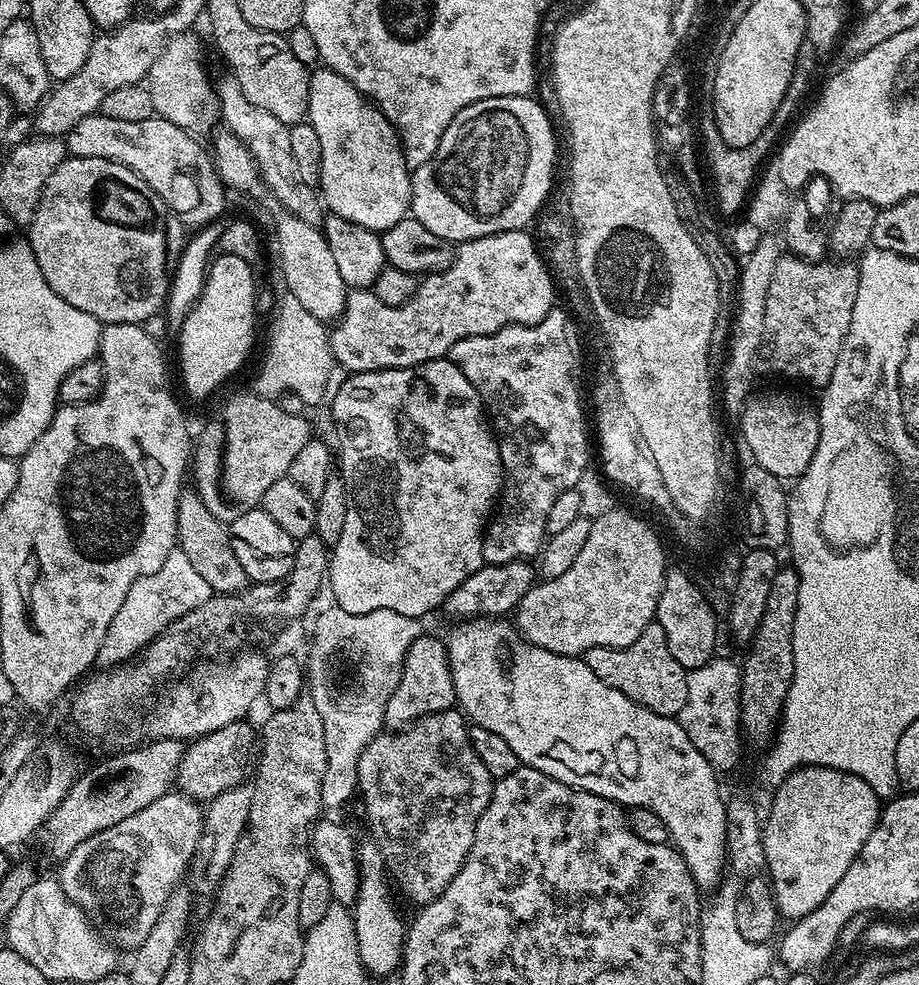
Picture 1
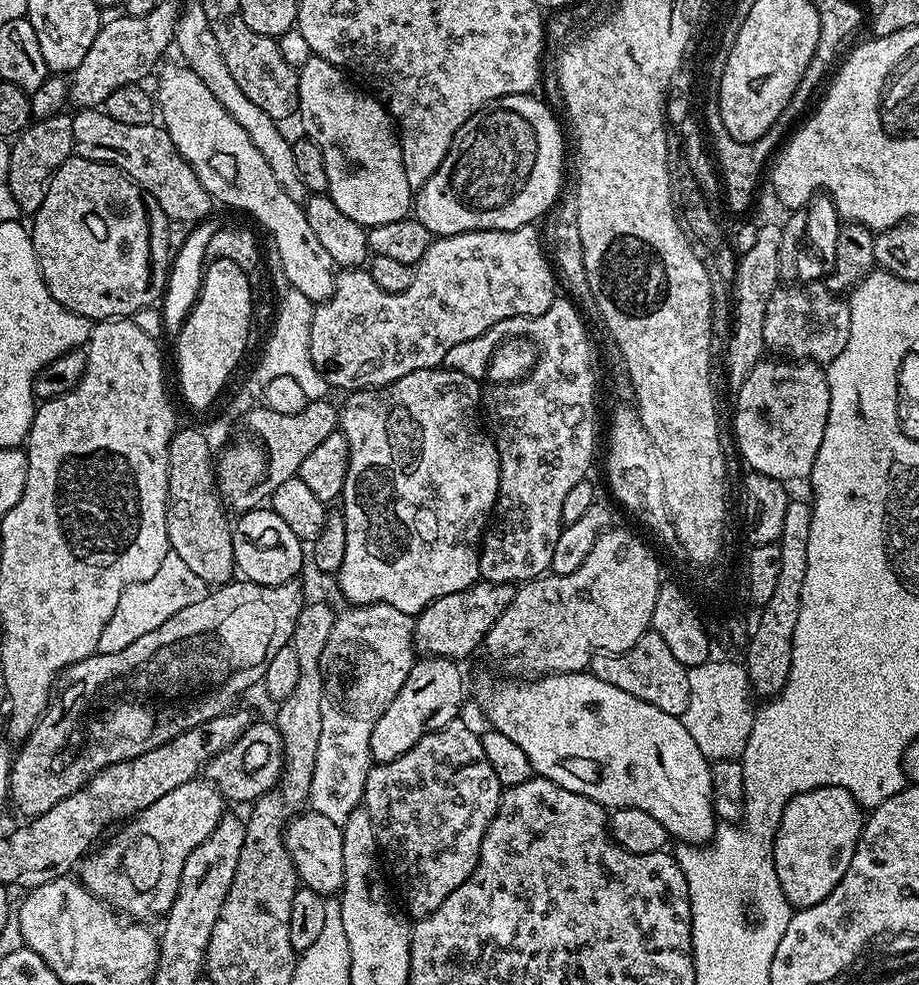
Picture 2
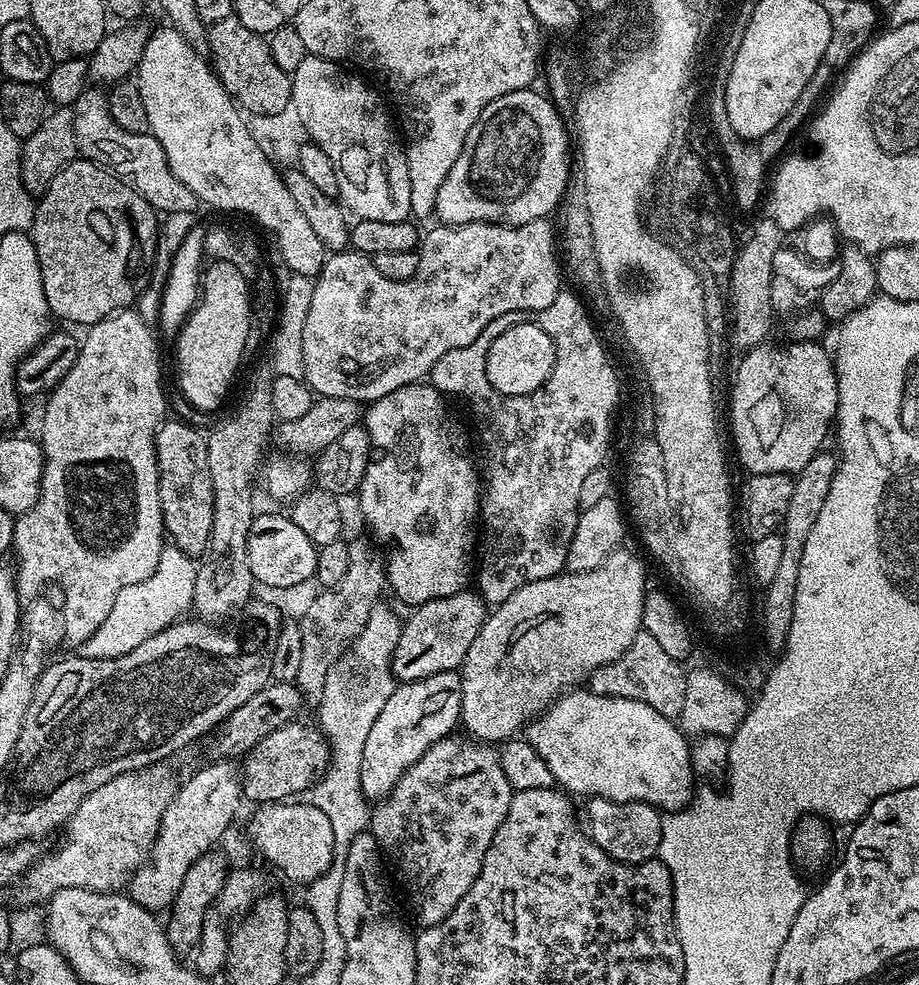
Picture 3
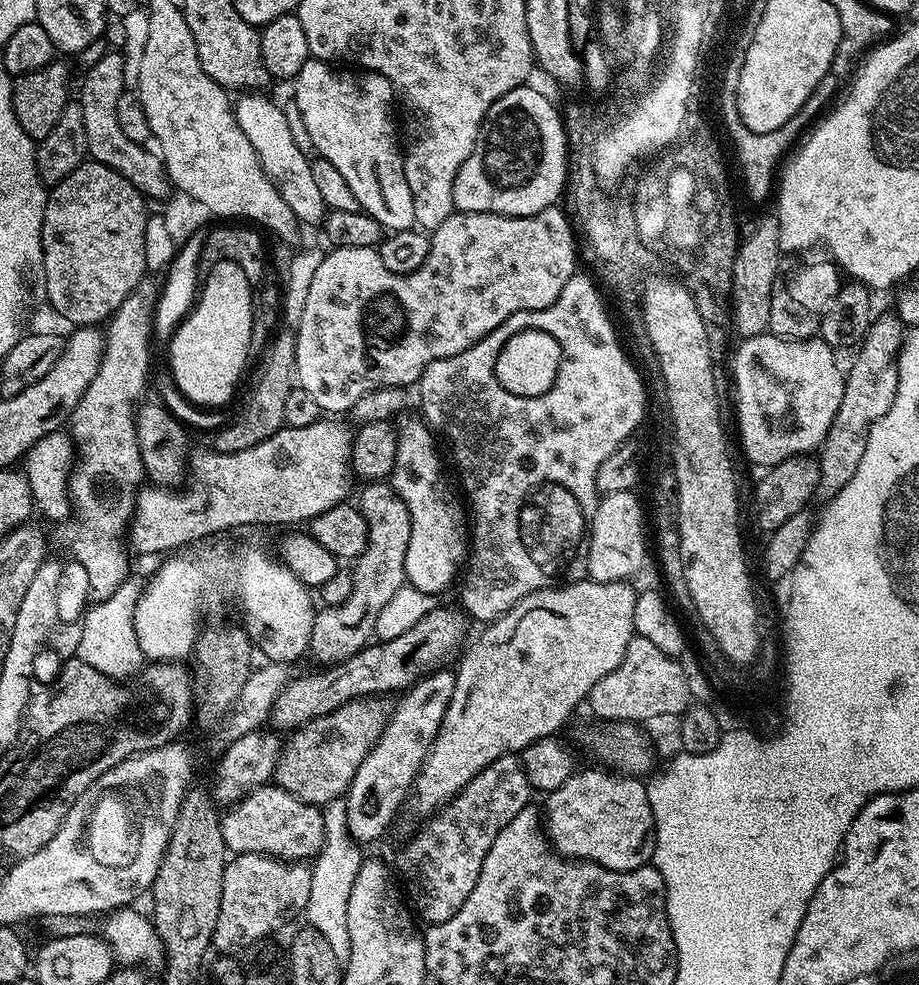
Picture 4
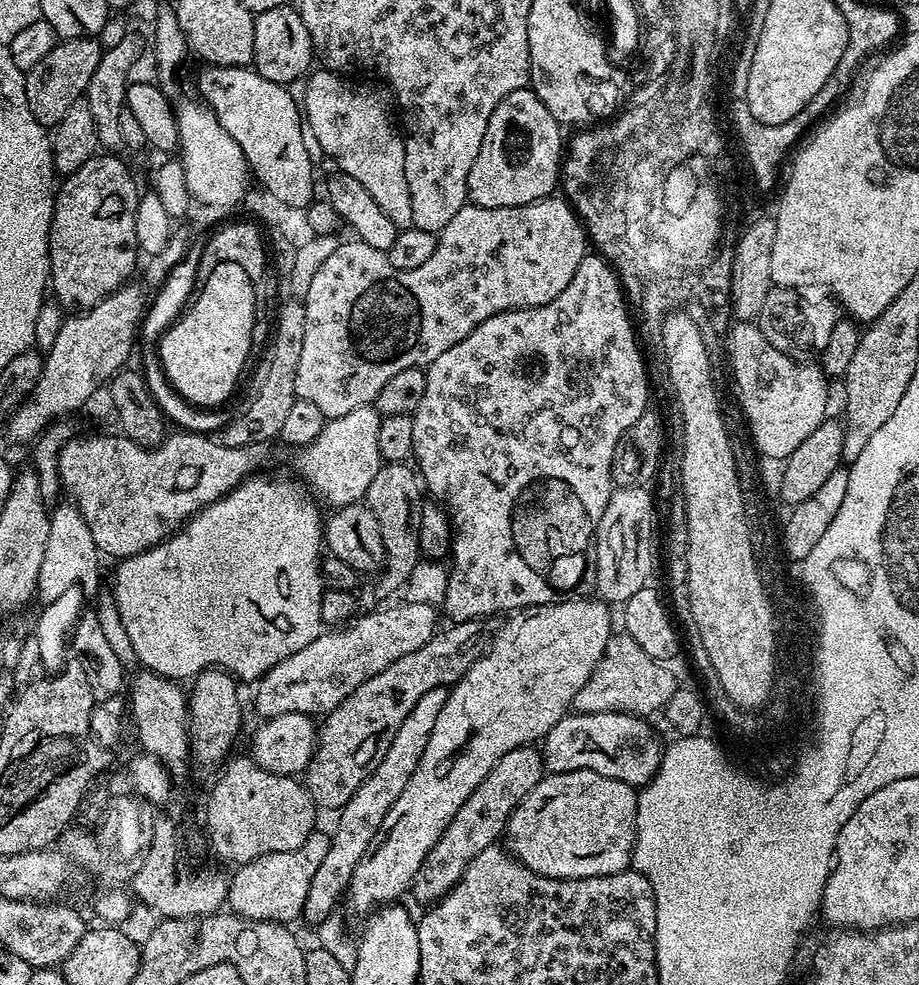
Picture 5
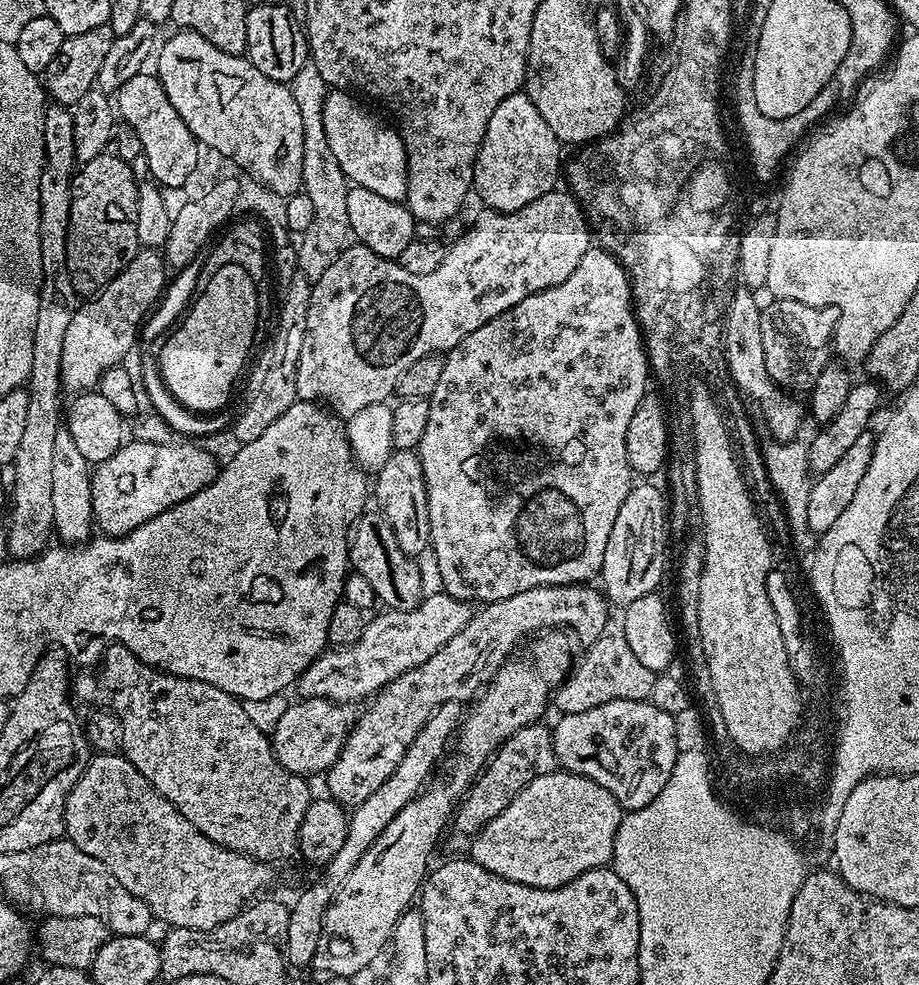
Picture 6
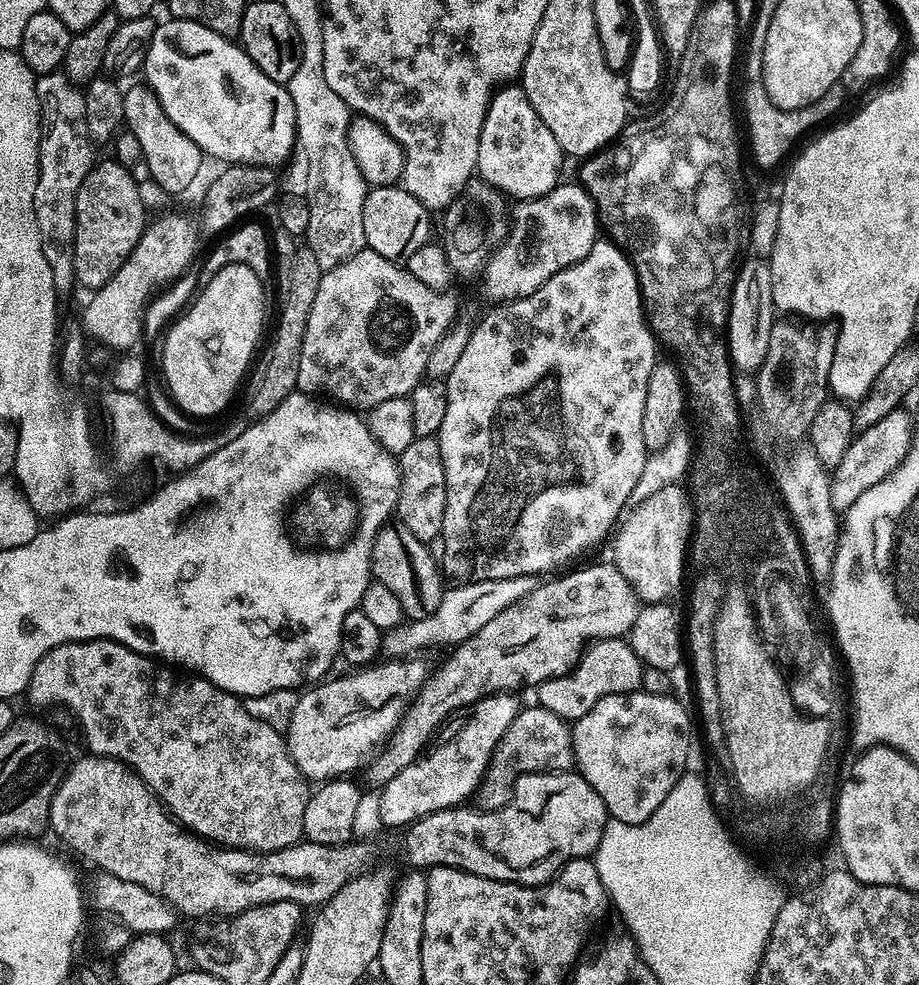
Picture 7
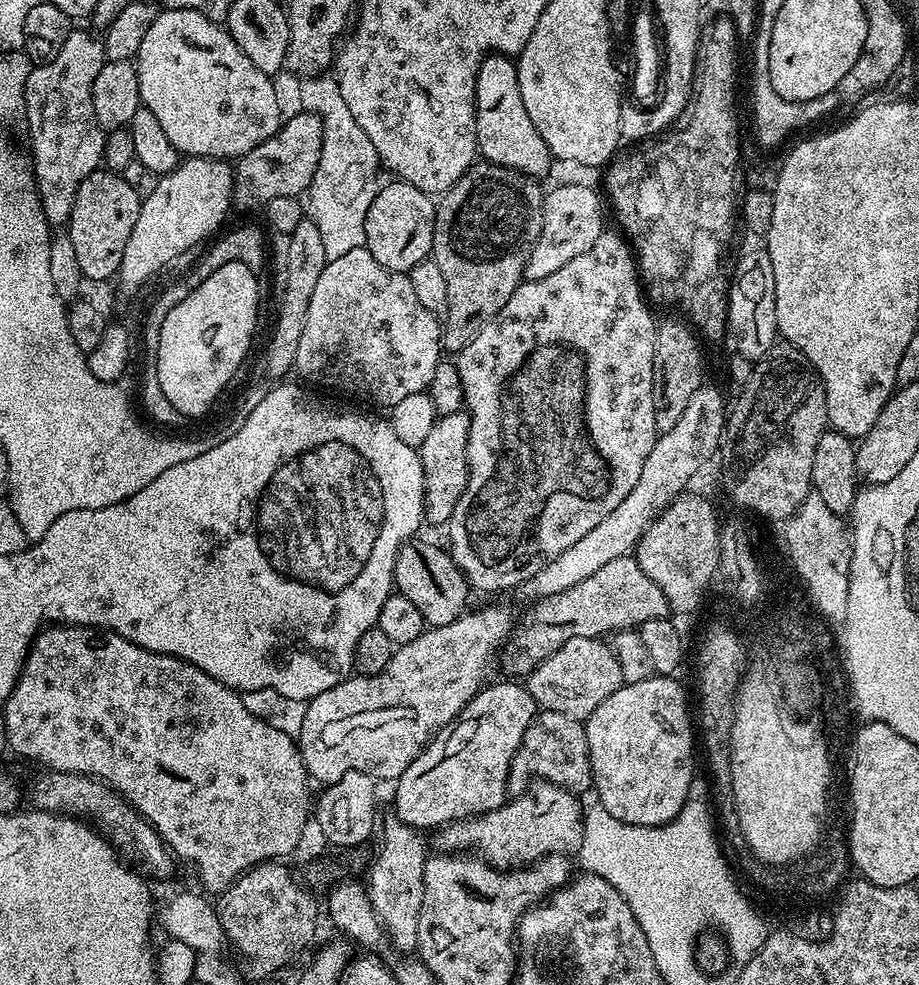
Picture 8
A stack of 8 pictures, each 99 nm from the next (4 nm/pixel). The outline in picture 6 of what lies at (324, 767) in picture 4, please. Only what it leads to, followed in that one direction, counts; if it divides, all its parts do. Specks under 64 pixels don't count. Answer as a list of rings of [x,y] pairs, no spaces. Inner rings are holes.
[[[547,584],[538,586],[534,590],[522,590],[522,594],[514,594],[510,598],[502,598],[498,602],[483,605],[470,618],[470,622],[465,628],[458,630],[458,634],[454,634],[454,638],[450,638],[450,642],[446,642],[446,646],[442,646],[442,650],[438,650],[438,654],[430,654],[430,658],[426,658],[426,662],[422,662],[422,666],[406,670],[404,674],[391,680],[367,701],[368,709],[357,715],[356,723],[352,725],[338,758],[328,768],[326,773],[327,795],[343,804],[348,810],[357,808],[362,802],[366,802],[366,798],[370,798],[370,794],[374,794],[374,790],[378,790],[378,786],[382,786],[382,782],[386,782],[390,778],[390,774],[394,772],[398,762],[402,762],[402,754],[406,754],[410,742],[414,742],[414,738],[418,736],[418,730],[422,730],[422,726],[434,714],[436,707],[451,700],[471,701],[496,675],[505,660],[515,653],[512,651],[515,650],[519,640],[527,641],[533,634],[539,634],[545,630],[571,630],[575,639],[579,643],[581,640],[581,645],[587,646],[595,642],[599,636],[605,635],[607,628],[604,627],[608,624],[610,604],[599,587],[592,587],[596,586]]]

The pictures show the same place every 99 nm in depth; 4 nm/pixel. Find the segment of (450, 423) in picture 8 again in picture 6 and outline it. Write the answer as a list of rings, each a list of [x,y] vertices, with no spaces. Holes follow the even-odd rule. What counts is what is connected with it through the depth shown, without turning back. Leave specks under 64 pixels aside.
[[[393,451],[392,457],[375,473],[374,500],[380,503],[379,511],[390,522],[398,546],[402,546],[406,555],[418,557],[430,545],[430,514],[422,462],[415,451]]]

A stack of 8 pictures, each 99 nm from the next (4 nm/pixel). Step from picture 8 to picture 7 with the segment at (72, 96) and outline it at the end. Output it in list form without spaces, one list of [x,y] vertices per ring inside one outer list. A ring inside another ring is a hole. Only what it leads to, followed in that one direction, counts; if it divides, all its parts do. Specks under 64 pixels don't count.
[[[63,71],[45,72],[37,79],[36,93],[38,94],[38,102],[40,103],[40,157],[38,158],[40,169],[38,170],[38,186],[34,186],[34,218],[38,226],[38,238],[42,238],[42,254],[45,256],[46,262],[50,262],[50,274],[53,278],[53,286],[57,293],[63,294],[63,292],[68,292],[71,288],[74,288],[76,271],[72,263],[74,262],[74,242],[76,241],[76,199],[78,198],[78,190],[94,163],[94,157],[92,157],[94,142],[88,137],[88,131],[86,130],[86,98],[84,97],[84,88],[81,85],[70,79]]]

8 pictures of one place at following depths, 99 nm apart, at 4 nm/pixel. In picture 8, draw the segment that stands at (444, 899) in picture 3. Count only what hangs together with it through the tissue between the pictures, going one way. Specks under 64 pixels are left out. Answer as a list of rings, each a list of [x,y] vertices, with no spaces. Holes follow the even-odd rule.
[[[537,711],[536,716],[526,726],[526,734],[520,743],[518,764],[524,768],[540,768],[539,779],[546,784],[557,784],[568,792],[583,794],[593,787],[590,766],[590,746],[586,742],[583,723],[566,714]]]

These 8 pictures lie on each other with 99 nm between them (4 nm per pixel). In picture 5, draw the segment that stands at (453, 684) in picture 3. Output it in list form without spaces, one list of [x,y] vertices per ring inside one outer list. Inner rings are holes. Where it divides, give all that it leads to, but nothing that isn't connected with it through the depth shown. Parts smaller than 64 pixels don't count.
[[[447,687],[426,690],[418,702],[414,702],[414,710],[406,714],[406,722],[398,726],[398,734],[394,734],[394,742],[390,742],[390,750],[386,750],[386,758],[378,762],[378,766],[358,786],[354,798],[346,802],[346,806],[339,809],[340,829],[331,833],[330,851],[326,859],[320,863],[310,881],[310,891],[306,894],[306,906],[303,919],[309,920],[312,926],[317,926],[332,913],[337,911],[336,903],[341,903],[342,897],[347,893],[348,884],[352,880],[358,862],[362,862],[362,854],[374,842],[386,814],[390,814],[390,806],[398,802],[398,794],[406,790],[406,782],[410,782],[410,774],[418,766],[418,758],[422,758],[422,750],[426,750],[426,742],[430,742],[430,730],[434,730],[434,721],[438,714],[442,714],[442,706],[446,706]]]

